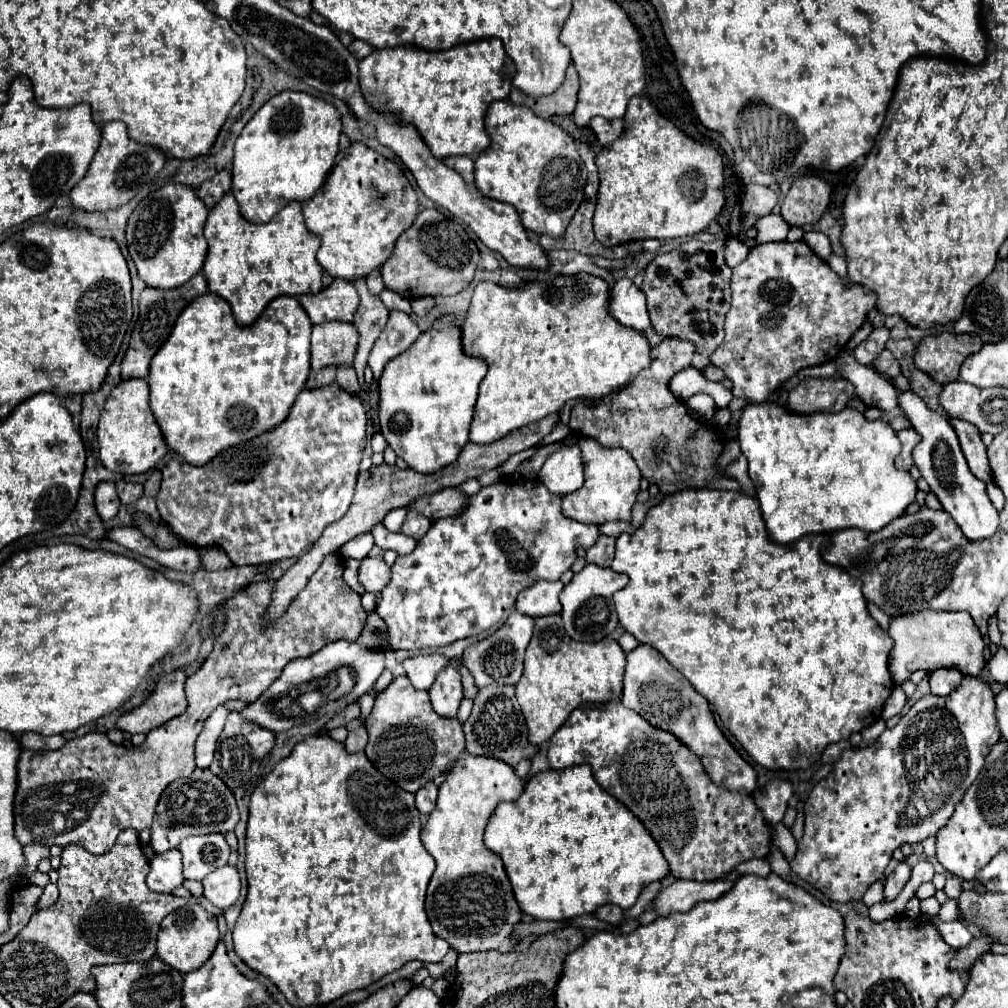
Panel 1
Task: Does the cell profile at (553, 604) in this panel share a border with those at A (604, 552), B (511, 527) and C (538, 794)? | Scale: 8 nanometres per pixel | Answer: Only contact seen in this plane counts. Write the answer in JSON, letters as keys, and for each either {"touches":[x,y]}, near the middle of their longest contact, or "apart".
{"A":"apart","B":{"touches":[532,585]},"C":"apart"}

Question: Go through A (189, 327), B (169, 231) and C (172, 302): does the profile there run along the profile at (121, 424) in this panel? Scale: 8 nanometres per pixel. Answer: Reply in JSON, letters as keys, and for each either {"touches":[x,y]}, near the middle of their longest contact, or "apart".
{"A":{"touches":[154,415]},"B":"apart","C":{"touches":[134,378]}}

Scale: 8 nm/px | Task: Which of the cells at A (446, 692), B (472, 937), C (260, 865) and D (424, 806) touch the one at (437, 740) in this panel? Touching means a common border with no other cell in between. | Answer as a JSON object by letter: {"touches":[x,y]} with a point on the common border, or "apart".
{"A":{"touches":[435,710]},"B":{"touches":[459,756]},"C":{"touches":[384,775]},"D":{"touches":[423,786]}}

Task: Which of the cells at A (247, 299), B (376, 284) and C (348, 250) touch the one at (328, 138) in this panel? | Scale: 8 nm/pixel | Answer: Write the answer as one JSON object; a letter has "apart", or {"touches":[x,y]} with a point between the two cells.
{"A":{"touches":[257,222]},"B":"apart","C":{"touches":[325,180]}}

